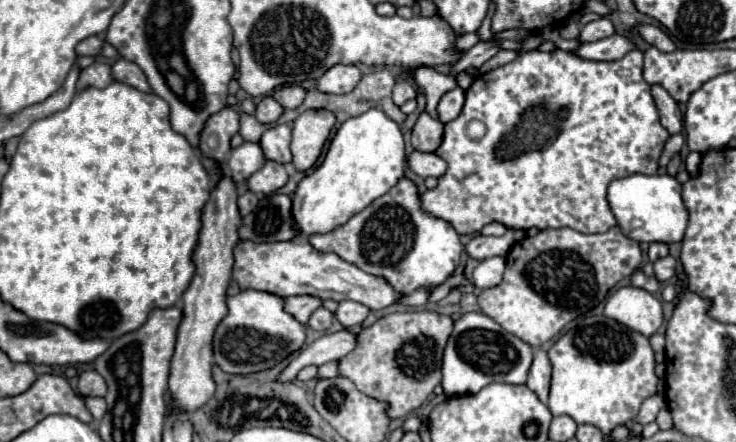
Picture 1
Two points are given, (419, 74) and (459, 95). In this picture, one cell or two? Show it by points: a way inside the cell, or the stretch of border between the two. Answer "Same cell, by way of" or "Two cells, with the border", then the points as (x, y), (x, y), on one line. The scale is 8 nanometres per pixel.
Two cells, with the border (439, 121), (437, 106), (440, 97), (443, 96), (443, 94), (449, 92), (449, 90), (453, 90), (453, 88), (456, 88), (458, 85)

